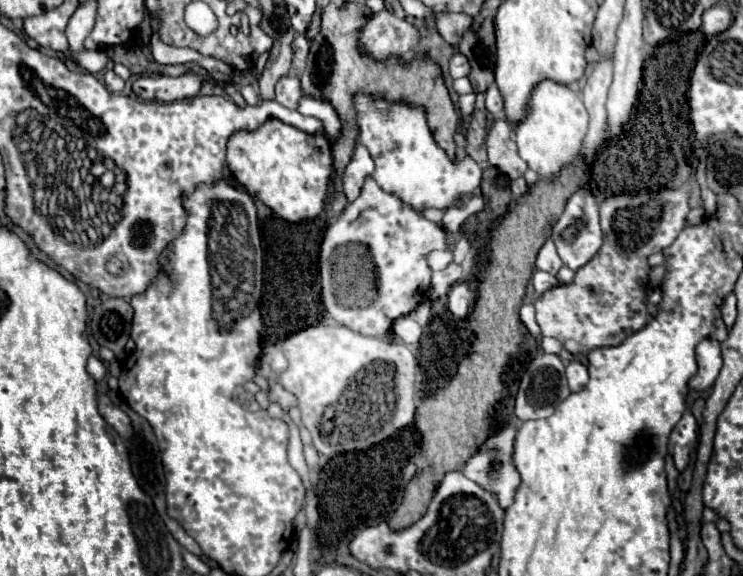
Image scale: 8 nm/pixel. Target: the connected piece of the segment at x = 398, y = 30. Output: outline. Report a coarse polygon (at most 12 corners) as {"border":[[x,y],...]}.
{"border":[[388,9],[360,31],[376,59],[416,55],[418,31]]}

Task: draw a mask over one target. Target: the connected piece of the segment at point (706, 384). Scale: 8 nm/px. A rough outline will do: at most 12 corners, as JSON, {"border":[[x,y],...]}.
{"border":[[702,339],[696,345],[698,371],[690,391],[706,391],[722,367],[720,343]]}

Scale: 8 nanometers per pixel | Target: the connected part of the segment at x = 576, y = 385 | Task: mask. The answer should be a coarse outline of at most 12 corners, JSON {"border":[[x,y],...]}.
{"border":[[580,361],[566,367],[570,391],[582,391],[588,371]]}

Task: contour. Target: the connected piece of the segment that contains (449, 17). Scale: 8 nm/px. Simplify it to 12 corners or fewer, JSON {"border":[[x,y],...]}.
{"border":[[440,13],[440,35],[454,47],[474,19],[464,13]]}

